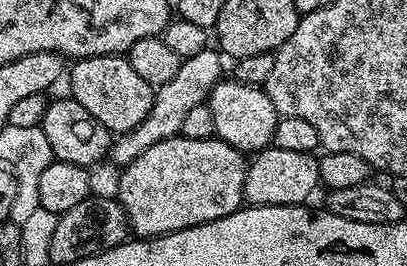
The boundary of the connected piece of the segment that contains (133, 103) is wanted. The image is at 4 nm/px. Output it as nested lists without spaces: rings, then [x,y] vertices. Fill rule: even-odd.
[[[125,56],[113,57],[83,57],[75,60],[69,66],[68,81],[70,77],[69,96],[92,115],[111,134],[121,135],[130,130],[146,118],[154,102],[155,86],[144,83],[136,71],[132,71],[129,60]]]

